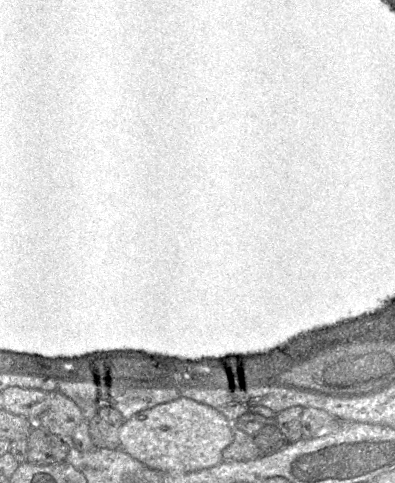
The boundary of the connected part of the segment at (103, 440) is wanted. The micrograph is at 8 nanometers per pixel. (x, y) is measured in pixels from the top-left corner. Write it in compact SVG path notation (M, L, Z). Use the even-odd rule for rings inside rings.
M101 408L92 419L87 421L95 448L120 449L119 431L124 422L123 416L115 408Z

